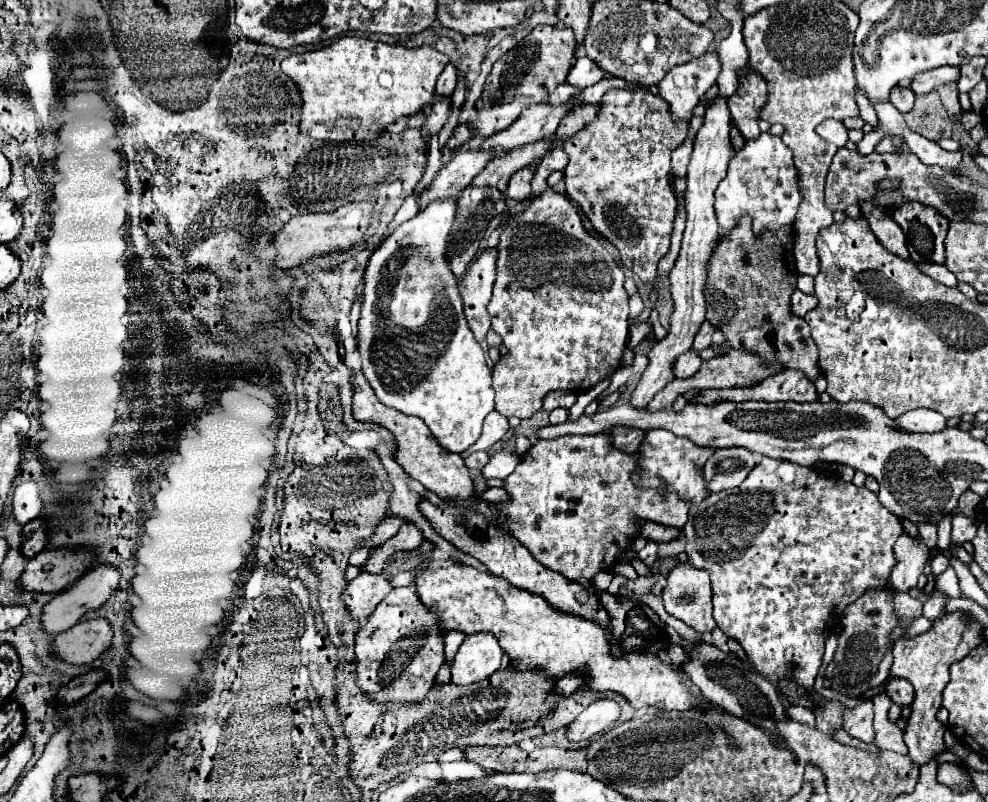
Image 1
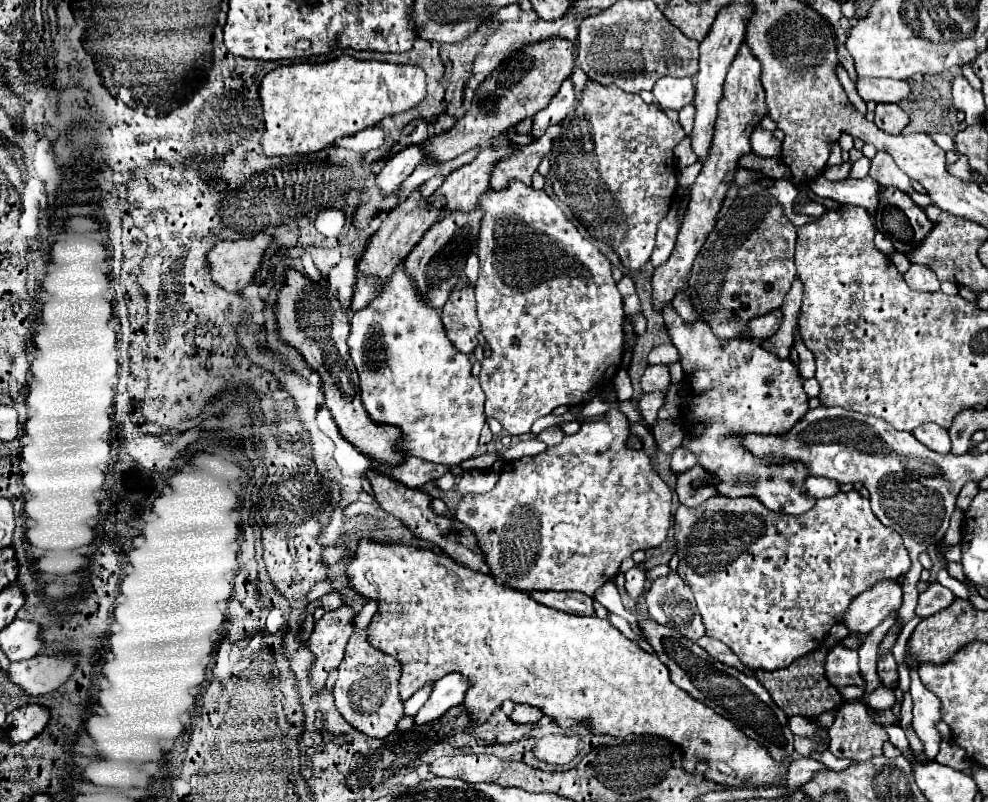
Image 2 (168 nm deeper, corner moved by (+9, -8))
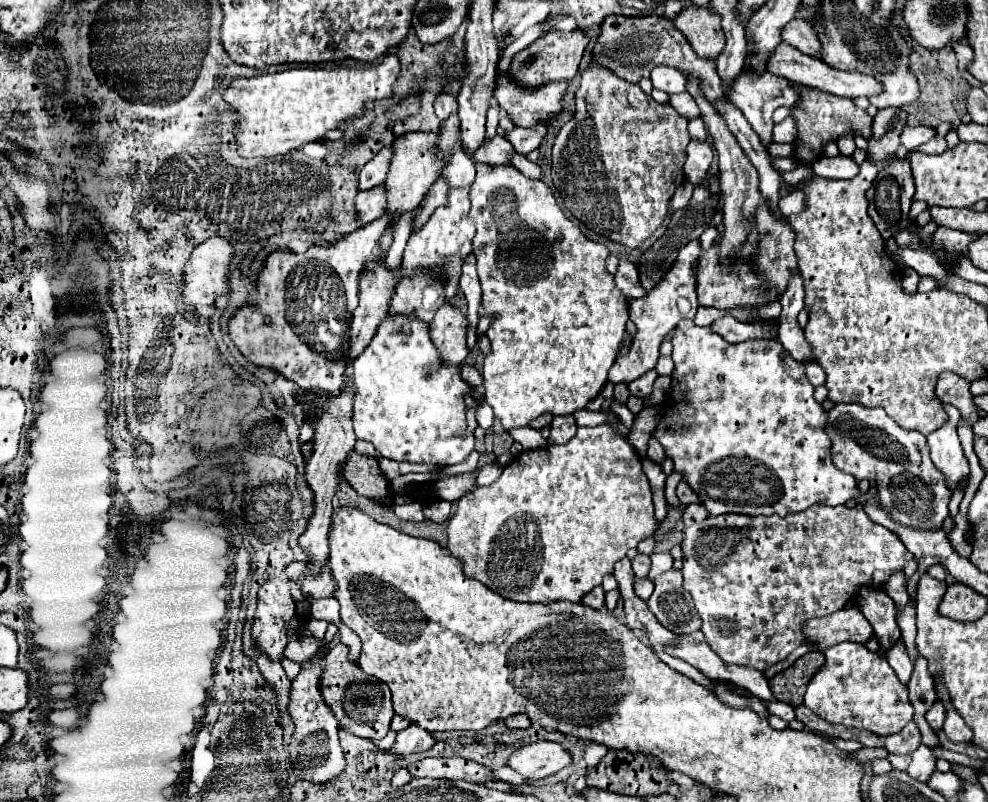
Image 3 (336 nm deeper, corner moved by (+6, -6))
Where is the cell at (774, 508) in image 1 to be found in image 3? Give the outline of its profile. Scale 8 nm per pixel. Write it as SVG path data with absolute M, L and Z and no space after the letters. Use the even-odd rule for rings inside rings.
M687 505L683 513L683 587L691 593L701 617L701 631L707 645L731 665L763 671L783 661L793 649L803 645L803 623L813 617L831 615L847 605L859 585L883 585L889 575L903 569L913 555L901 539L873 523L863 507L813 505L797 515L719 515L713 517L699 505Z

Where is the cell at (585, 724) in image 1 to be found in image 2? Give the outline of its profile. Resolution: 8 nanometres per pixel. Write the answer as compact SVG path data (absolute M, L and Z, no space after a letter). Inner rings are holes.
M544 735L534 747L534 755L552 765L562 765L578 755L578 745L580 735Z

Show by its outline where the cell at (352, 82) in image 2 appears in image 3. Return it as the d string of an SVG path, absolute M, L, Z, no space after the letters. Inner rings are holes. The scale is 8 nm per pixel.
M389 53L383 63L369 69L289 69L283 73L235 79L223 93L223 101L237 113L235 145L243 157L271 157L295 151L309 141L321 141L339 123L361 117L367 103L387 99L399 77L399 57Z

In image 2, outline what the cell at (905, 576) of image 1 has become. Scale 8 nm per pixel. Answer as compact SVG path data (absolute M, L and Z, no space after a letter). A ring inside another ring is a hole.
M894 579L878 581L878 585L860 593L852 601L844 623L852 633L868 635L876 625L896 611L894 603L902 603L902 585Z

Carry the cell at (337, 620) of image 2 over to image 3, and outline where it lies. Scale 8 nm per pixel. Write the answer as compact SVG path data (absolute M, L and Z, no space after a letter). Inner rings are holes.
M319 649L315 659L309 659L301 665L301 673L297 675L297 679L291 683L291 695L289 695L289 703L287 703L287 711L291 715L291 721L295 723L295 731L293 731L293 739L289 743L289 759L293 763L295 769L301 771L301 779L311 781L311 783L319 783L325 785L333 779L337 779L337 775L341 775L341 771L345 771L345 755L343 749L339 745L339 723L335 721L333 713L329 711L329 707L323 701L323 695L319 691L319 677L323 671L323 657L329 649Z

